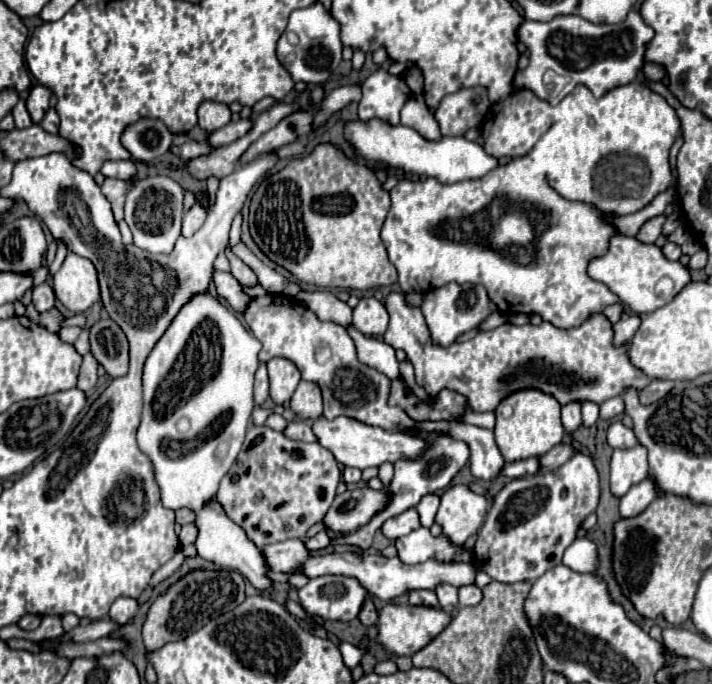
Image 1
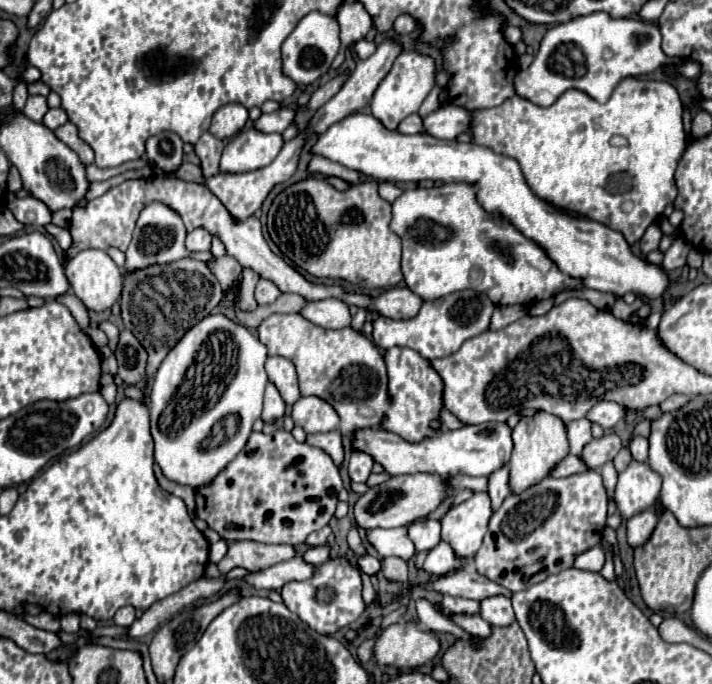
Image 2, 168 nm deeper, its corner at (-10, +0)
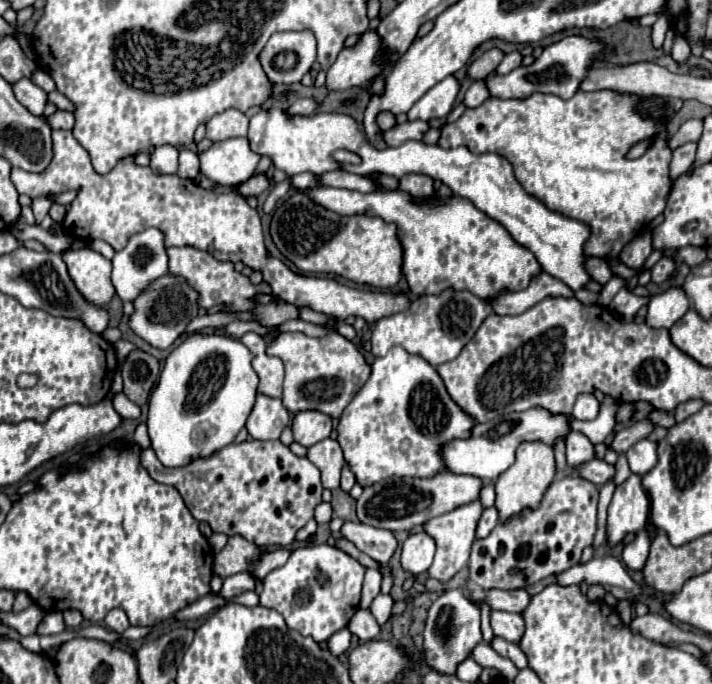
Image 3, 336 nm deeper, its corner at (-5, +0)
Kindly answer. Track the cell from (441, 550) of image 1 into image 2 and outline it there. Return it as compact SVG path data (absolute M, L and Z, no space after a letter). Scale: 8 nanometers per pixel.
M395 527L395 529L371 529L367 533L369 543L375 545L375 549L379 551L381 557L401 557L405 561L409 561L417 551L415 545L411 543L411 539L407 537L407 531L403 527Z

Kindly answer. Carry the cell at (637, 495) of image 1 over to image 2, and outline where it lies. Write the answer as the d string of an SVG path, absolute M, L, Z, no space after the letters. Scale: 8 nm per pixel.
M649 507L647 511L641 511L639 515L633 515L627 521L627 541L629 541L629 545L633 549L643 545L649 539L649 535L653 533L655 523L657 523L657 513L655 513L653 507Z

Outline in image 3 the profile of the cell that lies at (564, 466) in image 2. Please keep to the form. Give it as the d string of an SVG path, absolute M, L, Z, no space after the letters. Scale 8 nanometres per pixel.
M592 459L592 461L584 463L584 465L580 465L576 471L578 471L580 477L592 481L594 485L604 485L604 483L614 479L616 467L608 465L604 459Z

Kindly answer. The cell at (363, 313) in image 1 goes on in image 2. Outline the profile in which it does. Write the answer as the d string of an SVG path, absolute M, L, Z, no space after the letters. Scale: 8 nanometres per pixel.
M471 289L457 291L443 299L425 301L421 307L421 315L417 315L415 319L395 321L395 319L387 319L383 315L377 315L373 319L373 341L381 349L391 349L395 345L411 347L411 349L419 351L425 359L447 357L447 355L455 353L467 339L477 337L479 333L483 333L489 327L493 309L495 309L495 305L491 303L491 299L487 299L487 295L483 295L479 291L471 291Z

